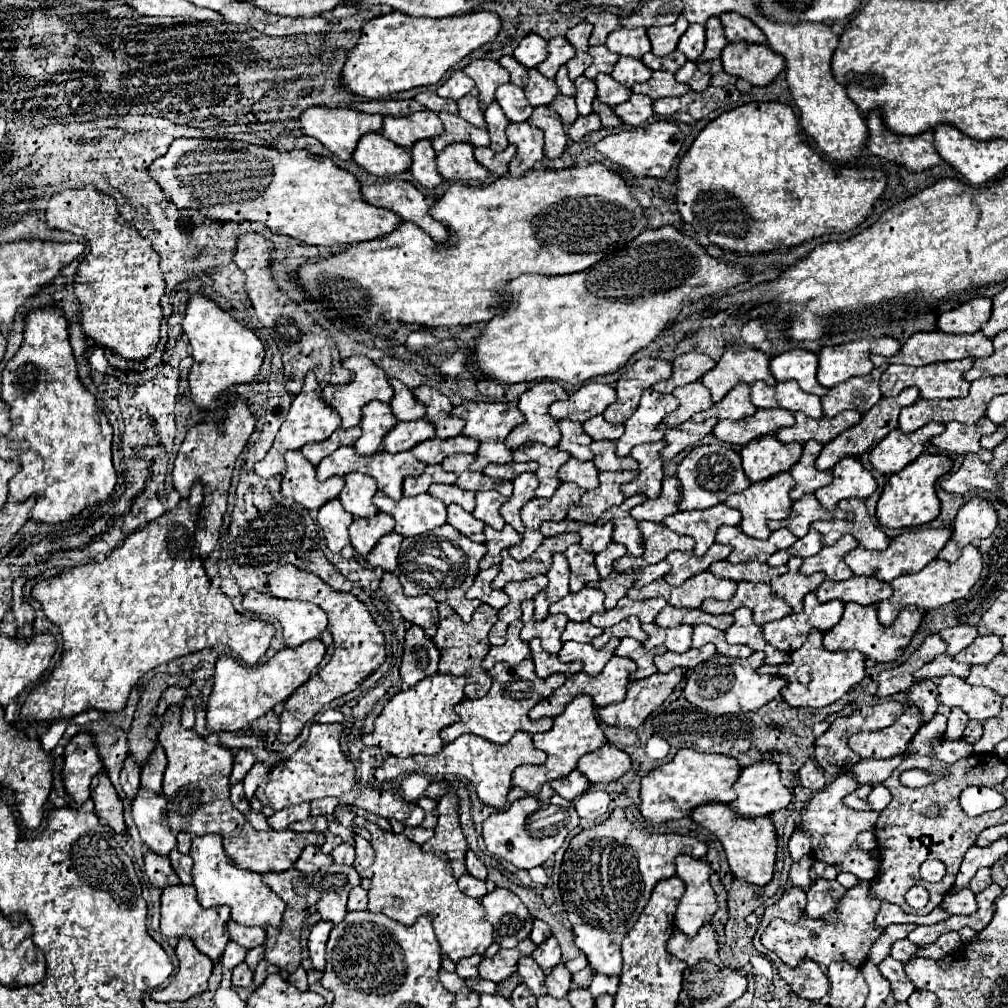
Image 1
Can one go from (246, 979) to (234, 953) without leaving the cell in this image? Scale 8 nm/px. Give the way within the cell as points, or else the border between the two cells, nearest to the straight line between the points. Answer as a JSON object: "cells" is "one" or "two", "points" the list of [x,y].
{"cells":"two","points":[[231,973],[233,971],[233,968],[236,968],[238,965],[241,965],[245,961]]}

